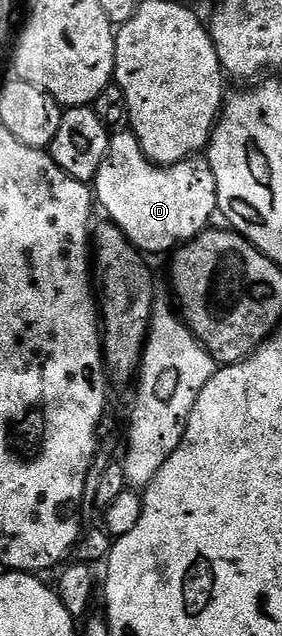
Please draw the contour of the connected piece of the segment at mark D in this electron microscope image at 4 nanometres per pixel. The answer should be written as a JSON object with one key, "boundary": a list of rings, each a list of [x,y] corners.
{"boundary":[[[132,131],[114,133],[110,136],[107,155],[91,185],[95,190],[95,201],[100,212],[102,209],[109,216],[106,218],[116,225],[119,232],[133,244],[134,249],[145,255],[172,254],[210,228],[212,221],[209,220],[217,213],[215,175],[204,156],[191,157],[188,161],[180,161],[174,165],[155,165],[145,158]]]}

